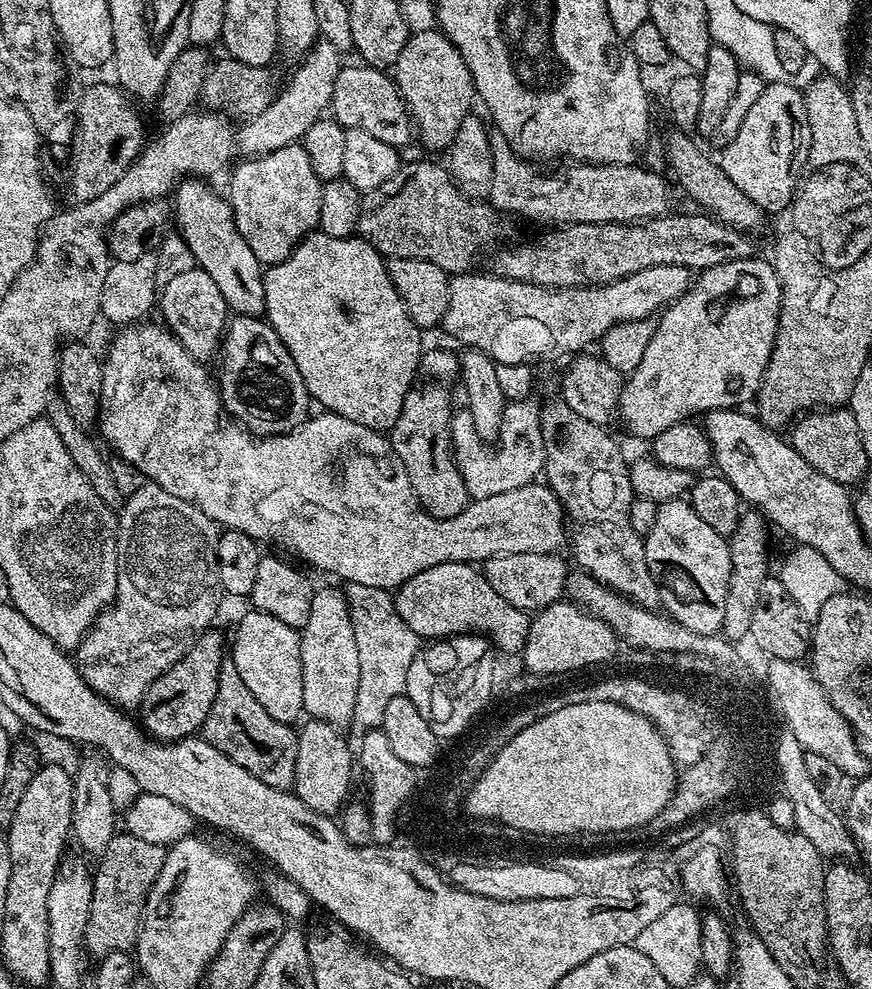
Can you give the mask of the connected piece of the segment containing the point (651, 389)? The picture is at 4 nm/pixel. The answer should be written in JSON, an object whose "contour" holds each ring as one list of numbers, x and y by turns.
{"contour":[[753,258,751,260,722,262,713,268,703,269,695,279,695,282,689,287,688,293,682,298,675,300,673,304,669,304,667,308,659,313,652,329,650,346,646,346,646,354,642,354,642,362,638,362,635,370,625,379,624,389,620,395,618,420,624,423,624,428,630,435,637,436,638,439,644,440,644,442,651,442,658,434,662,434,662,430,670,430,670,426,691,421,696,418,696,415,699,417,701,414,716,412,720,408,736,410,741,406,751,405,755,401,756,393,760,391,760,383,764,377,764,371,770,362,770,354,774,350,776,331,780,321,780,303,782,302,782,290,778,282,776,268,767,259,760,259]]}

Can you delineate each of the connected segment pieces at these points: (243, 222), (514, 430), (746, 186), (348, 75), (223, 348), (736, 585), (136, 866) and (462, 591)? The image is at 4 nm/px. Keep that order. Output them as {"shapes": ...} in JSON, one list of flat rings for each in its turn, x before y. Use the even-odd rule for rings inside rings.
{"shapes":[[[299,143,241,161,231,169,232,181,226,191,238,234,246,238,246,246,254,250,254,258,258,258,260,265,277,264,290,258,301,240,317,227,323,183,314,174,314,166,310,166,310,154]],[[529,398,505,403,500,439,495,447,489,446,480,437,478,430,474,430,474,418,470,418,467,406,457,407,453,411,450,422,452,453,456,455,456,465,466,482,466,490,472,500,490,498,494,494,506,494,506,490,518,490,518,486,533,483,543,473,541,405,535,404,534,401,535,399]],[[765,83,758,102,746,114,742,126,738,126,738,134,723,145,718,155,726,177,764,214,781,212,790,202,810,150,804,92,795,83,788,83]],[[363,62,341,67,338,78,334,78,334,94,330,105,331,119,346,130,363,130,386,146,400,150,403,144,414,140,412,119,408,108,396,88,393,77,387,71,370,68]],[[236,316,235,319,227,325,226,331,222,337,222,343,218,349,218,361,220,360,220,380,218,376,218,391,220,393,220,403,223,411,227,413,231,419,241,423,254,436,278,436,282,432,292,432,299,428,305,420,309,419,308,404,310,405,310,397,306,390,306,382,302,382,302,374,298,374,298,366,294,366,294,358,290,358,290,350,286,350,286,346,282,342,282,338,278,338,278,334,273,330,272,325,267,319,257,316]],[[748,510,738,522,738,530,728,540,730,550,730,586,726,590,726,618,722,629,723,635,732,642,739,642,752,631,754,605,758,602,758,593,762,591,762,582,770,578,768,572,768,531,770,525,759,512]],[[117,834,112,837,112,841,106,846,106,850,99,853,98,860,100,865,94,868,94,875,92,876,92,901,90,902,90,918,86,922,86,934,84,935,84,947,87,955,93,958,99,958,106,954,114,954,115,952,132,952,136,946,136,939,140,933,140,923,144,920,144,902,147,900,150,890,154,886,154,882,158,878,158,874,164,865,164,853,166,851,165,845,155,844,154,842,142,842,142,838,134,838,127,834]],[[442,562,438,566,430,566,430,570,414,574,414,578,395,589,394,599,398,618,402,618,402,622,406,622,406,626,410,626,416,636,428,642,461,634,483,634,497,649,500,647,504,652,519,653,528,637,529,613,525,609,510,606,510,602,506,602,502,594,494,591,494,586,490,586,490,582,476,564]]]}

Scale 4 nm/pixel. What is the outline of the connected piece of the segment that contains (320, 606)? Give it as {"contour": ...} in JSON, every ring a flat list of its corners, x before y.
{"contour":[[317,587,312,593,310,618,300,632,300,657,302,658,302,702,304,712,311,719,324,720,337,726,351,725,354,702,358,698,358,642,354,642,354,626,348,609,348,598,336,588]]}

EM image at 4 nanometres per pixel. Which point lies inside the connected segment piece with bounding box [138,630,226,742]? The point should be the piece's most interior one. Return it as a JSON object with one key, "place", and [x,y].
{"place":[174,707]}

